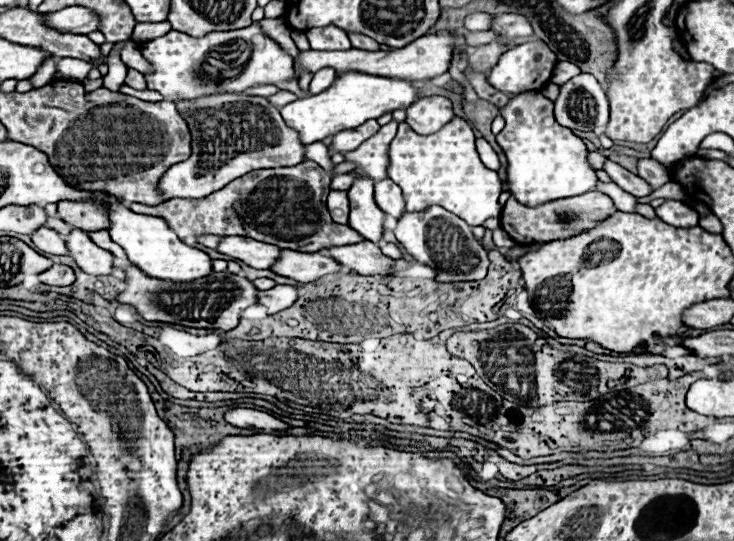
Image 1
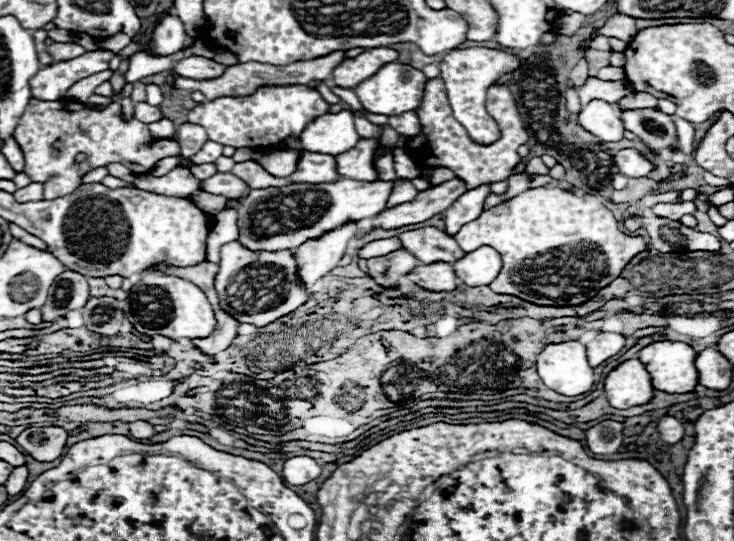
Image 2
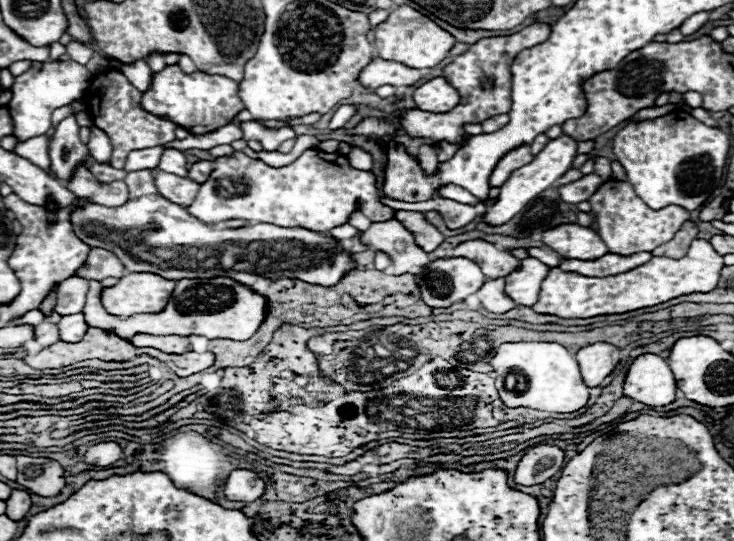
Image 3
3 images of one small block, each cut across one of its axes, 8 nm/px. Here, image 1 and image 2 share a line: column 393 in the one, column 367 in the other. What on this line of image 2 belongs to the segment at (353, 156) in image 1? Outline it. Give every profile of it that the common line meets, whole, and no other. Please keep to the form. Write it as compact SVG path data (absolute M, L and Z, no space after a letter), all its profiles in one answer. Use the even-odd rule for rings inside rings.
M354 112L354 120L356 120L356 132L362 136L362 138L380 138L382 134L382 128L368 122L364 116L360 116L358 112Z

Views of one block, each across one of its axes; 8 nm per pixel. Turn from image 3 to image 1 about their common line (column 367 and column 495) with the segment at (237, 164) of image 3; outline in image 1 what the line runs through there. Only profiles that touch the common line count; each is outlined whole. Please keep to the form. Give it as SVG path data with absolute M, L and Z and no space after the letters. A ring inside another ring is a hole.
M458 116L440 132L428 136L416 134L406 122L398 126L398 134L388 148L388 178L402 188L408 212L422 212L438 204L470 226L482 226L488 218L500 216L498 196L502 192L502 180L498 172L488 170L480 162L474 142L476 136L470 124Z

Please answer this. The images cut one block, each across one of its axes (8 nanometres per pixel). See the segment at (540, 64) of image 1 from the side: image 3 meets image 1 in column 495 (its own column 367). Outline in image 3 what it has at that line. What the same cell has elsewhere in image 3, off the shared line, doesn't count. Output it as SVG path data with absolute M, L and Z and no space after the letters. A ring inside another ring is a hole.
M374 58L360 74L360 84L366 88L380 88L384 84L390 86L412 86L424 76L424 70L408 68L400 62L388 62L382 58Z

